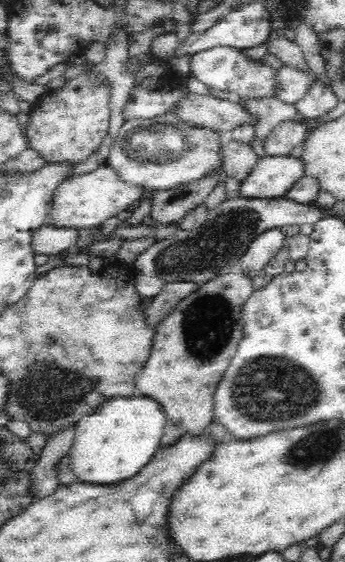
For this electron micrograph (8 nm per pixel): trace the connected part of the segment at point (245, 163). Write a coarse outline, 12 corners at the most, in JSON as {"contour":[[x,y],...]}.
{"contour":[[226,135],[225,176],[247,178],[259,157],[247,143]]}

